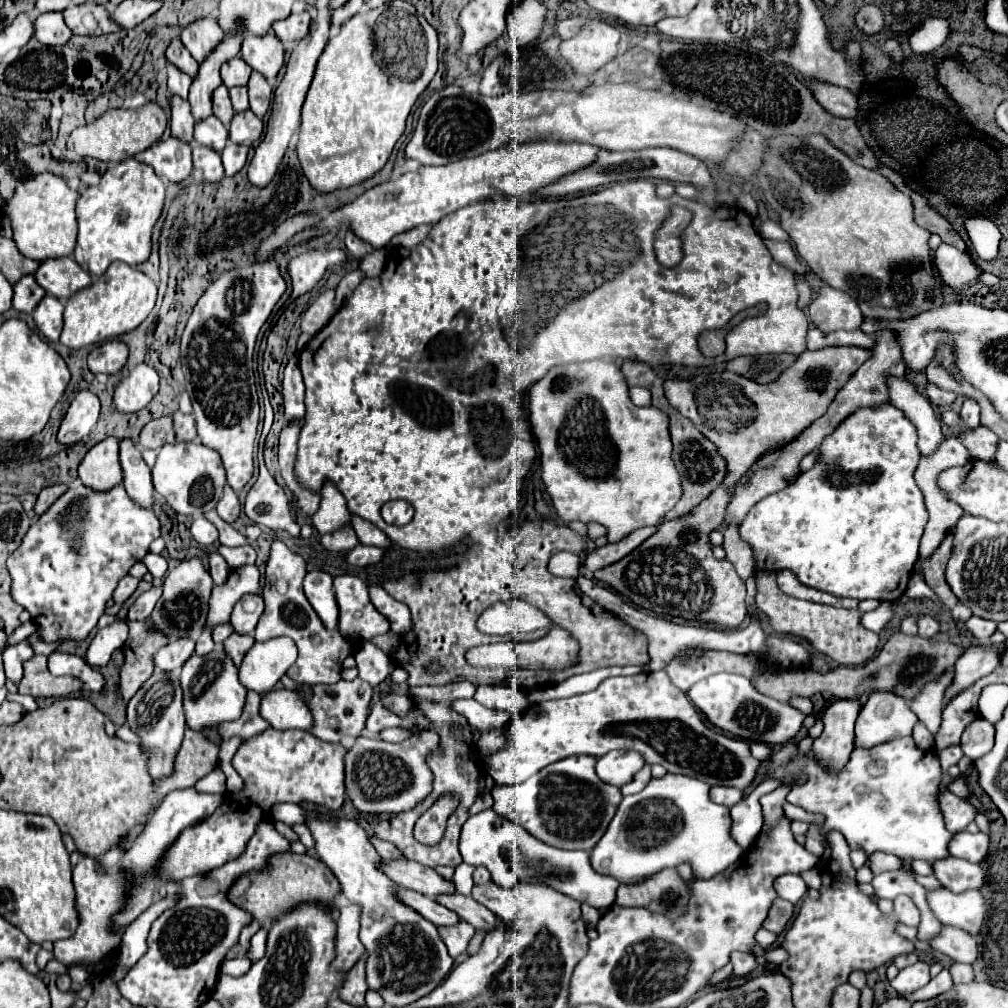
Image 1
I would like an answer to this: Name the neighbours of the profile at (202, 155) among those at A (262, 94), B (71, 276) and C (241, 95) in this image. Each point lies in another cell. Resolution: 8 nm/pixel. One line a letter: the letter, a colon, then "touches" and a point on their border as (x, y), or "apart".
A: apart
B: apart
C: apart

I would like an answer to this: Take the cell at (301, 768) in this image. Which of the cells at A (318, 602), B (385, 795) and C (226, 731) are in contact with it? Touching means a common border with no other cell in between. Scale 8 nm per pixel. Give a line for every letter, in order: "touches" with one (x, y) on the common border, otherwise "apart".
A: apart
B: touches (344, 768)
C: touches (257, 735)

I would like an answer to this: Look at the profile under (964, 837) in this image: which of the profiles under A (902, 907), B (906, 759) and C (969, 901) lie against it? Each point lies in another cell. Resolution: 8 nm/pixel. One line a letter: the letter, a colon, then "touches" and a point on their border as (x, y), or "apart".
A: apart
B: touches (948, 844)
C: apart

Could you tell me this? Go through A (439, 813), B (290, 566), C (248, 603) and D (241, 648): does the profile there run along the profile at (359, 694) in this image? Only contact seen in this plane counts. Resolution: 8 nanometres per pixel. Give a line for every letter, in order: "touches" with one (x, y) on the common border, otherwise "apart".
A: apart
B: touches (326, 683)
C: apart
D: apart

